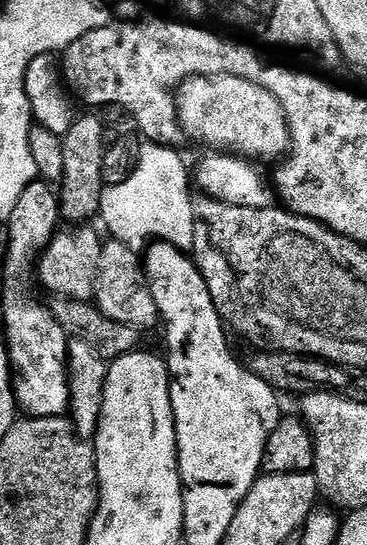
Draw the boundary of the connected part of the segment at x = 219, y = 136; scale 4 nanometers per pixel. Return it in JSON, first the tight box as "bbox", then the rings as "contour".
{"bbox":[176,75,290,165],"contour":[[[226,75],[189,79],[176,92],[176,110],[183,136],[187,140],[191,139],[192,142],[199,143],[202,147],[211,147],[209,149],[211,152],[253,161],[258,165],[261,165],[260,163],[274,165],[290,150],[290,131],[286,128],[286,118],[282,113],[282,107],[264,89],[243,79]]]}

